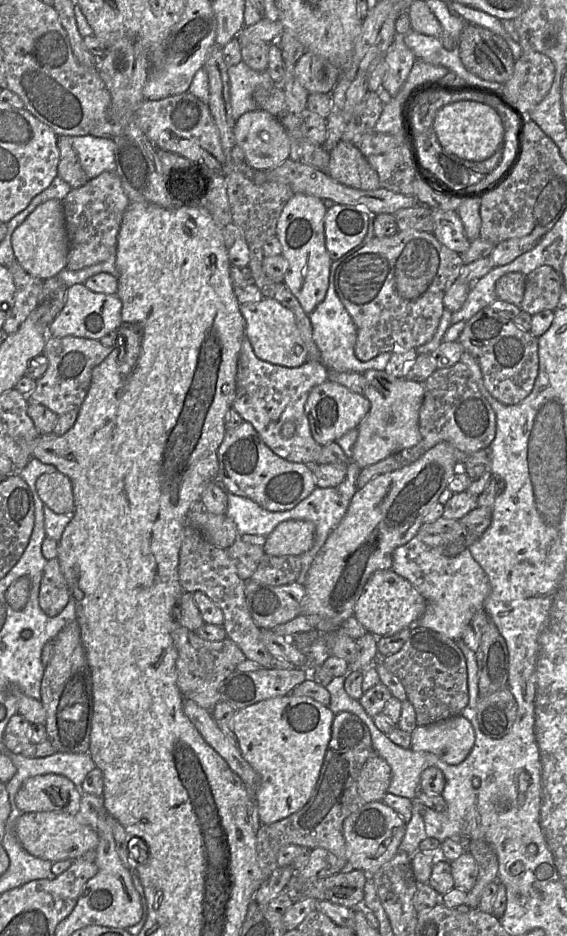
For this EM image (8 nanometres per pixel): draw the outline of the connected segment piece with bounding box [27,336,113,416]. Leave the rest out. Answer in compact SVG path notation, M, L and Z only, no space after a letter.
M66 336L48 337L43 354L48 361L46 373L37 380L36 388L27 397L28 403L38 403L61 416L72 410L78 410L89 391L92 371L112 352L113 348L103 346L99 340Z

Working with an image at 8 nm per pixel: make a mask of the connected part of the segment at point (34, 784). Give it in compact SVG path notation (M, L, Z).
M44 774L28 778L16 794L15 802L23 813L57 812L76 815L81 791L68 778Z

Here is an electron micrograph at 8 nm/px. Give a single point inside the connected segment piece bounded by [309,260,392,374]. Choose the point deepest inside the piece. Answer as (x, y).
(335, 334)

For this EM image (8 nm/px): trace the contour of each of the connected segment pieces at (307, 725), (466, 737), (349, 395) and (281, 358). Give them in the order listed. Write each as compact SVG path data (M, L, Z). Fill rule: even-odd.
M294 695L266 699L236 711L231 731L243 758L259 778L254 799L262 825L292 815L309 801L331 739L334 716L318 701Z
M461 715L417 726L411 733L411 749L430 752L448 765L459 765L471 752L475 735L471 723Z
M332 381L316 386L310 392L305 404L305 414L309 420L312 436L321 446L335 442L349 430L357 428L369 410L370 401L363 394L355 393Z
M263 298L260 302L243 304L240 312L245 320L245 336L250 341L255 355L266 362L297 368L308 360L308 350L301 337L291 310L274 299Z

